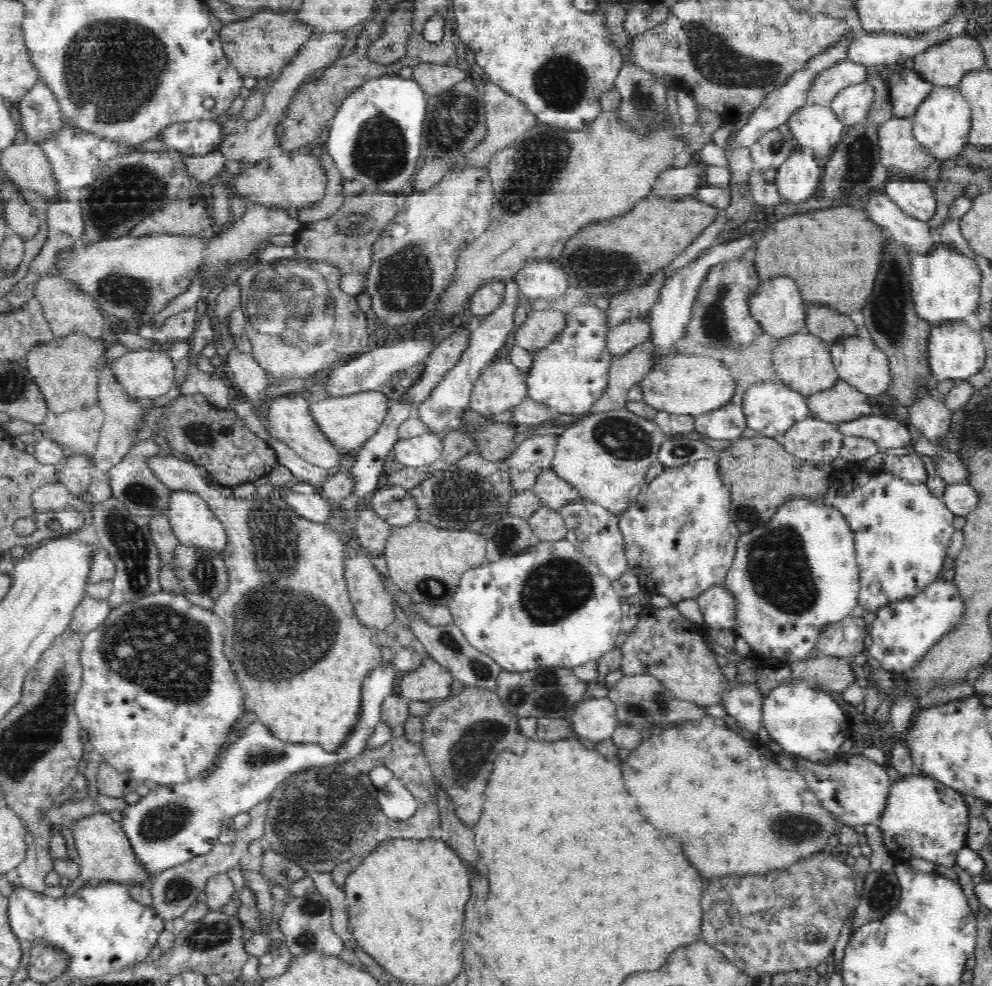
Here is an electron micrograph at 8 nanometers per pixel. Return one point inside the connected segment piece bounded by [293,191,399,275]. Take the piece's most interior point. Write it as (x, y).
(346, 239)

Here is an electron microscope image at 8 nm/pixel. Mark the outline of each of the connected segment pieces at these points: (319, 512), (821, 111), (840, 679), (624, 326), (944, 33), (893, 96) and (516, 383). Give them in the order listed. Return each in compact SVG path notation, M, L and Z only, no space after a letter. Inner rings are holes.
M289 489L284 493L284 500L300 518L312 522L325 523L333 512L328 500L316 492L311 495L303 495Z
M810 103L795 110L786 123L794 140L818 158L834 153L847 128L829 105Z
M816 656L790 664L792 679L819 686L824 691L842 692L855 684L856 678L847 658Z
M630 317L607 332L607 349L612 353L630 352L635 345L642 344L650 336L651 328L644 317Z
M968 15L956 16L956 18L950 20L950 22L942 27L933 28L915 37L902 36L901 34L894 34L892 32L868 32L867 30L858 28L856 32L852 32L853 41L848 47L846 58L850 62L867 66L873 71L890 64L909 64L913 56L924 52L930 46L954 38L956 35L964 35L966 26L968 26Z
M907 67L903 72L893 73L887 87L895 116L911 118L934 85Z
M498 360L482 368L474 382L469 406L484 417L513 410L527 396L527 373L510 360Z

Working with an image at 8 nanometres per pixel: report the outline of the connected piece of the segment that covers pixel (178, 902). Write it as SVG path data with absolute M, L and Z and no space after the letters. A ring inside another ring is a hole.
M267 800L255 804L248 810L247 813L251 816L250 824L247 824L246 828L242 830L235 830L235 842L232 842L232 845L224 845L216 841L215 847L208 854L186 860L178 866L172 866L172 868L156 874L149 887L152 892L152 904L150 906L154 907L156 913L160 915L160 919L166 921L182 916L190 906L199 902L198 897L205 892L207 880L211 876L225 874L227 870L237 867L247 858L250 842L256 838L262 839L265 832L266 810Z

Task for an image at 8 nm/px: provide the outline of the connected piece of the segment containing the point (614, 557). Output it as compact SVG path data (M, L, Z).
M582 498L560 507L567 528L565 538L576 545L610 579L618 580L628 571L627 558L623 550L623 536L618 527L618 517L599 504Z

